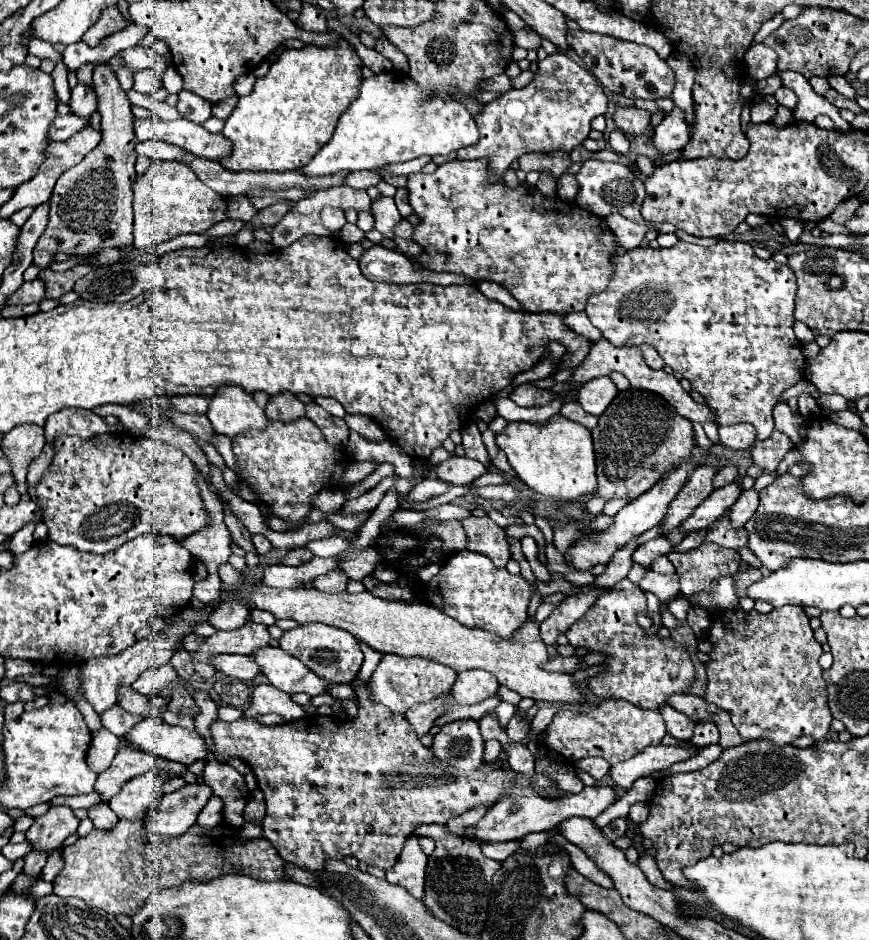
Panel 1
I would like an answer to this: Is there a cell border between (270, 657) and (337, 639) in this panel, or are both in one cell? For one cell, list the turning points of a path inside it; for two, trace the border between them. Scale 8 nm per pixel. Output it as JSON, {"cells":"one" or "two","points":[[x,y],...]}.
{"cells":"two","points":[[279,647],[281,650],[291,654],[291,656],[299,658],[313,672],[318,673],[319,676],[332,683]]}

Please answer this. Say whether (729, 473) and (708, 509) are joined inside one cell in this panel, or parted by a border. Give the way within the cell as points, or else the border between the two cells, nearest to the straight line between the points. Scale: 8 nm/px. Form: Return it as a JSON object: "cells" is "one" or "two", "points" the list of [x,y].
{"cells":"two","points":[[714,489],[725,487],[727,486],[727,484],[734,482],[736,479],[739,479]]}

